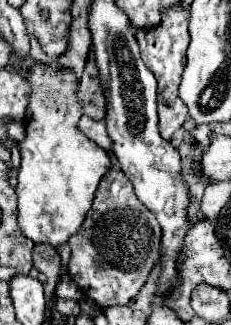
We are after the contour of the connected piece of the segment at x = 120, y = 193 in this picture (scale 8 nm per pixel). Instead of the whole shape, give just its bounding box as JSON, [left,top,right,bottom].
[68,169,160,309]

